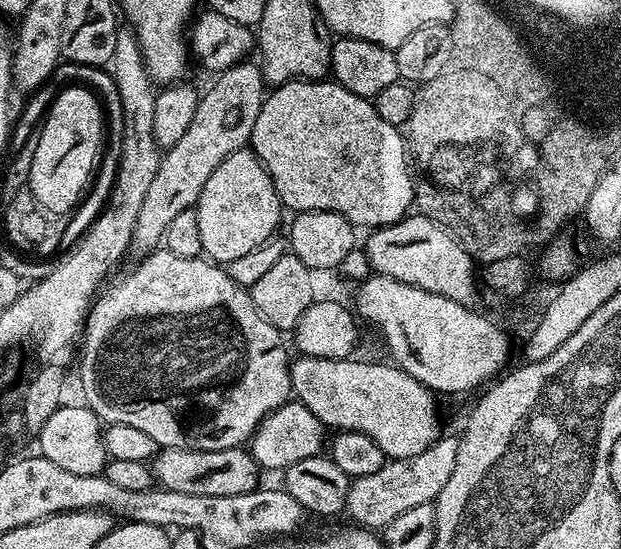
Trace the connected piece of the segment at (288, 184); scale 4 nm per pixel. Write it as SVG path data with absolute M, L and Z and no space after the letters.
M295 79L271 88L260 115L256 115L249 148L262 160L287 210L332 211L347 217L355 227L381 227L401 221L414 205L416 181L410 178L412 161L399 126L384 123L374 110L373 100L348 91L333 79Z

